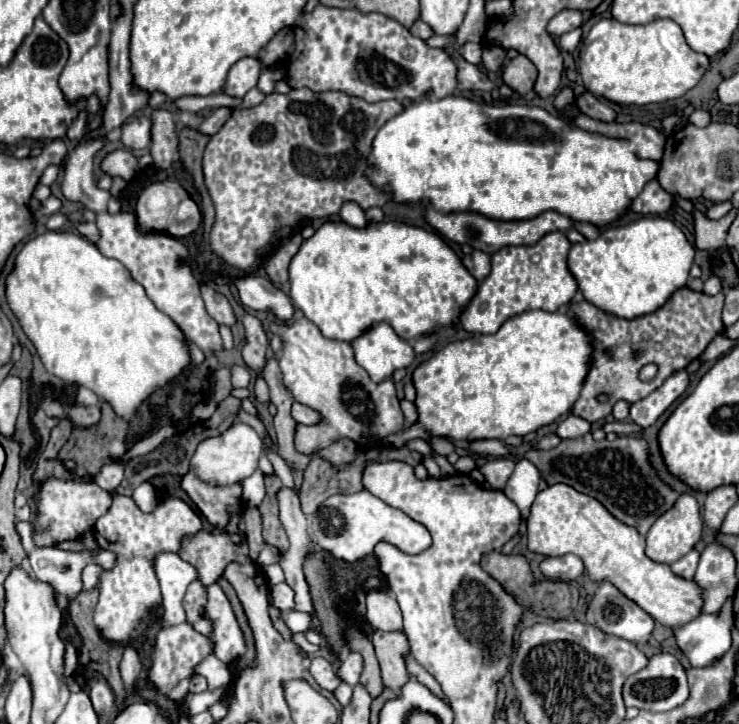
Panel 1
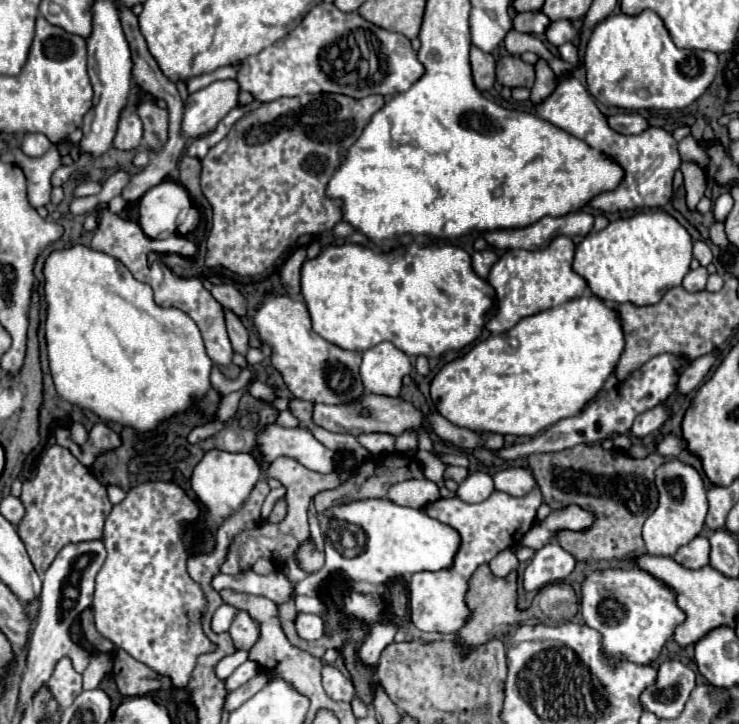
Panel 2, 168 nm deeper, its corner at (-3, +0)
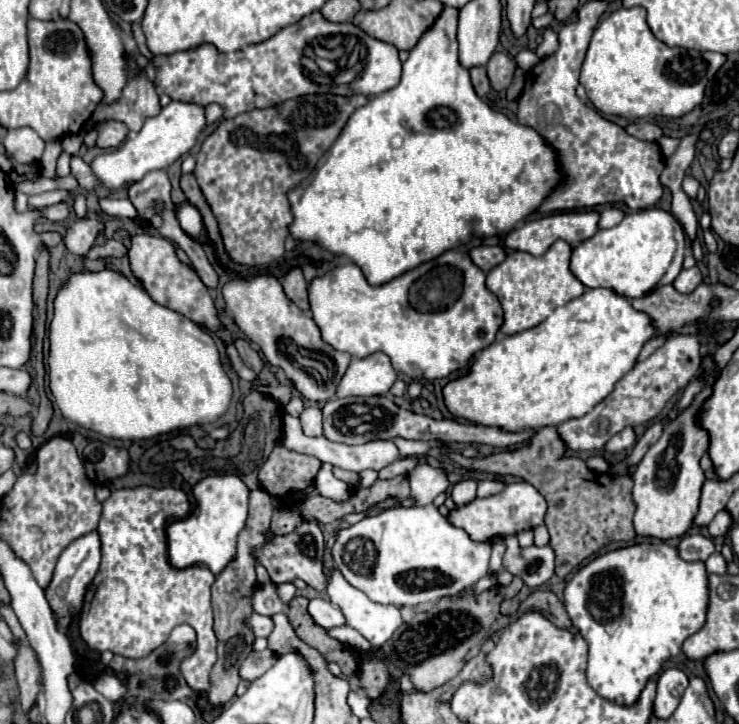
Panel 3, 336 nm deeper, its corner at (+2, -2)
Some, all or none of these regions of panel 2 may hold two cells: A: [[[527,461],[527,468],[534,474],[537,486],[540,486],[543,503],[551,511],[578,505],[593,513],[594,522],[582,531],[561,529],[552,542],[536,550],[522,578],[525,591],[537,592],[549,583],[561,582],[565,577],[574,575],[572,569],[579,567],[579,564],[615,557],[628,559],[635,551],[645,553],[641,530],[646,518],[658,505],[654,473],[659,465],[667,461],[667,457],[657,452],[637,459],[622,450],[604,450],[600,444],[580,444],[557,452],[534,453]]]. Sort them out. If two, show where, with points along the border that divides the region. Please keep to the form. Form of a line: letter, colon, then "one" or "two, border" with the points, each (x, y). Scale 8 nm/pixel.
A: two, border (553, 540), (566, 551), (579, 563)

